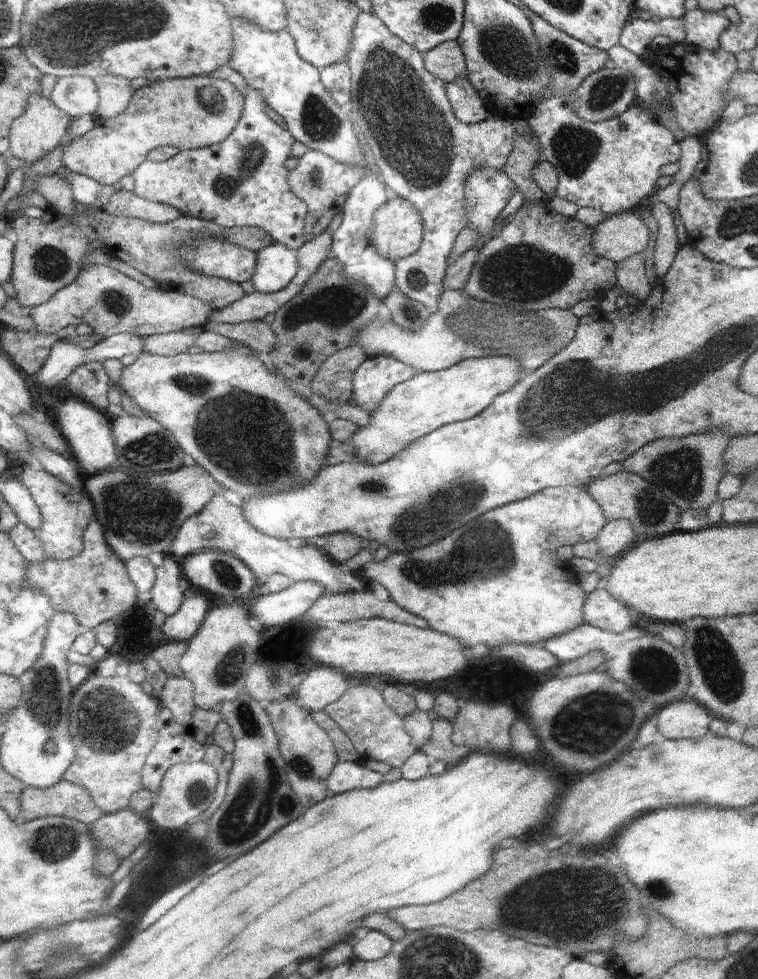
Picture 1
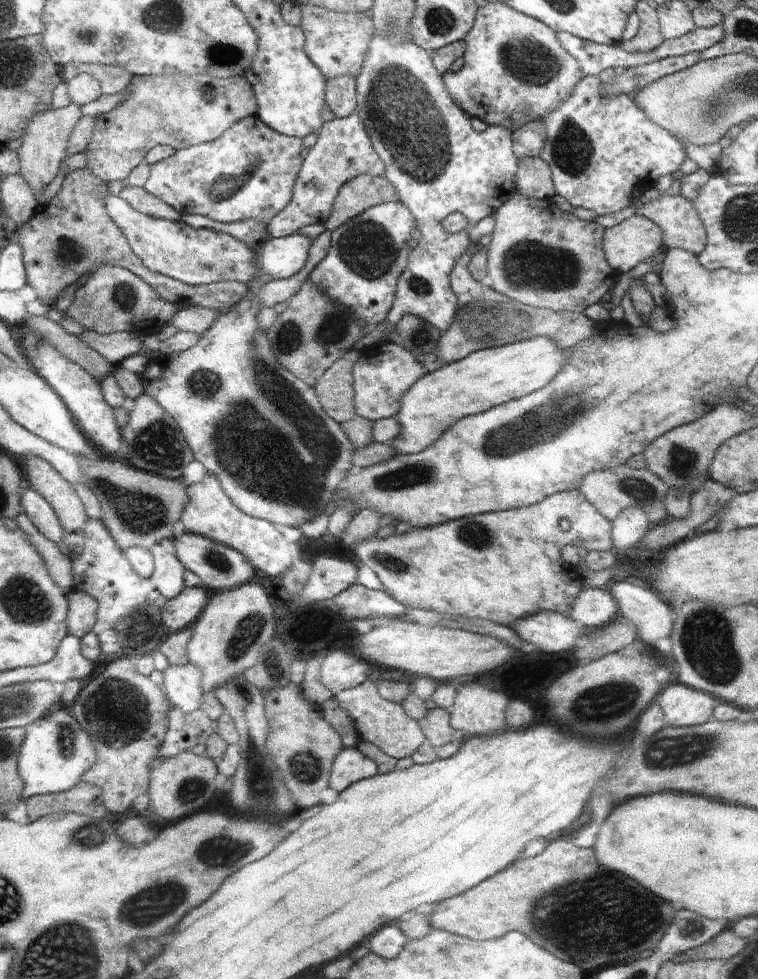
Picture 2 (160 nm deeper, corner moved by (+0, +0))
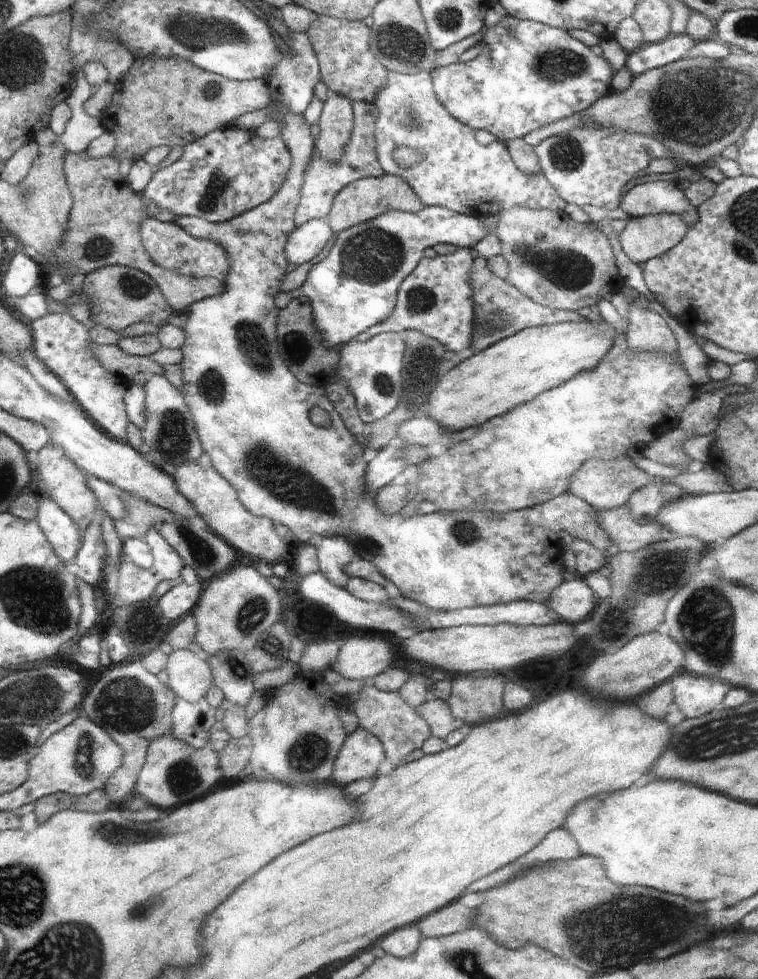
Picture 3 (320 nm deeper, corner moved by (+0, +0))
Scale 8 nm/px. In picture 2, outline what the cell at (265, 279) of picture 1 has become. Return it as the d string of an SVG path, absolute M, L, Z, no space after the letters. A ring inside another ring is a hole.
M304 233L272 237L261 251L260 268L273 279L285 279L296 274L308 260L315 238Z

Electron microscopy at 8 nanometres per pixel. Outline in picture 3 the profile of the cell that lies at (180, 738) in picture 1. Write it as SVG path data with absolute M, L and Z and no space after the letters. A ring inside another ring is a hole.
M205 697L194 704L179 699L173 709L170 736L194 749L208 747L211 731L217 725L215 712Z

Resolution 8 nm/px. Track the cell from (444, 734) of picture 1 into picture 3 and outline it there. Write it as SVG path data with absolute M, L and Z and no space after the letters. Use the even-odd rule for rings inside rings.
M432 700L415 708L415 712L428 724L431 737L446 739L448 734L458 730L465 723L454 720L446 701Z

